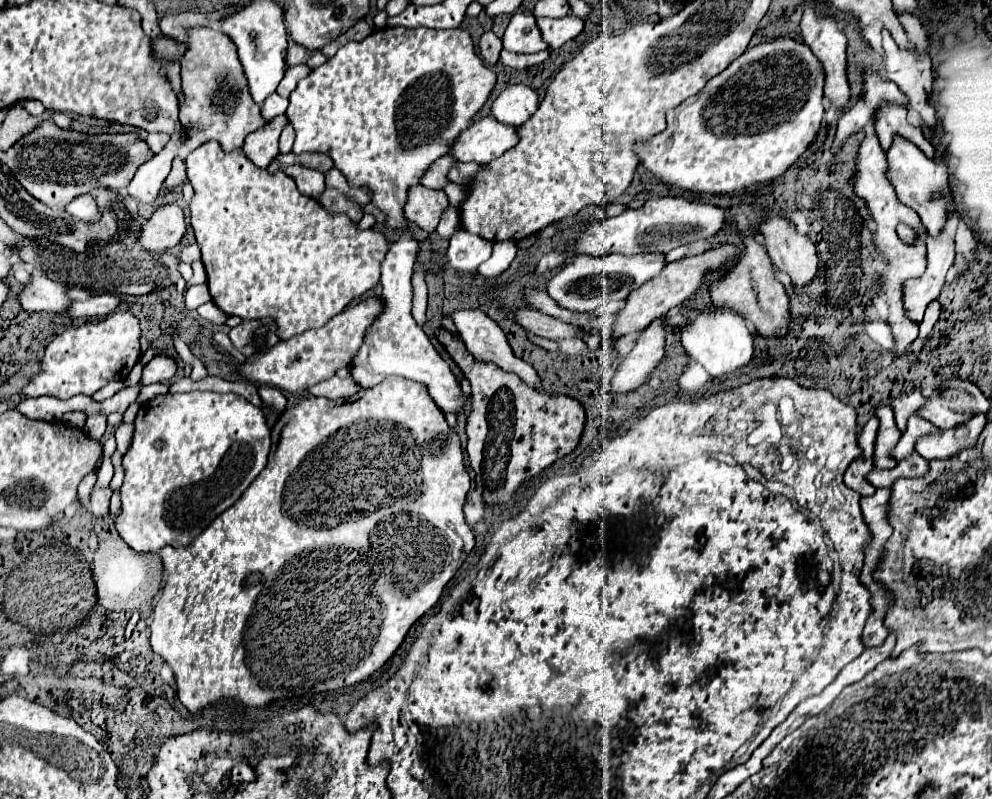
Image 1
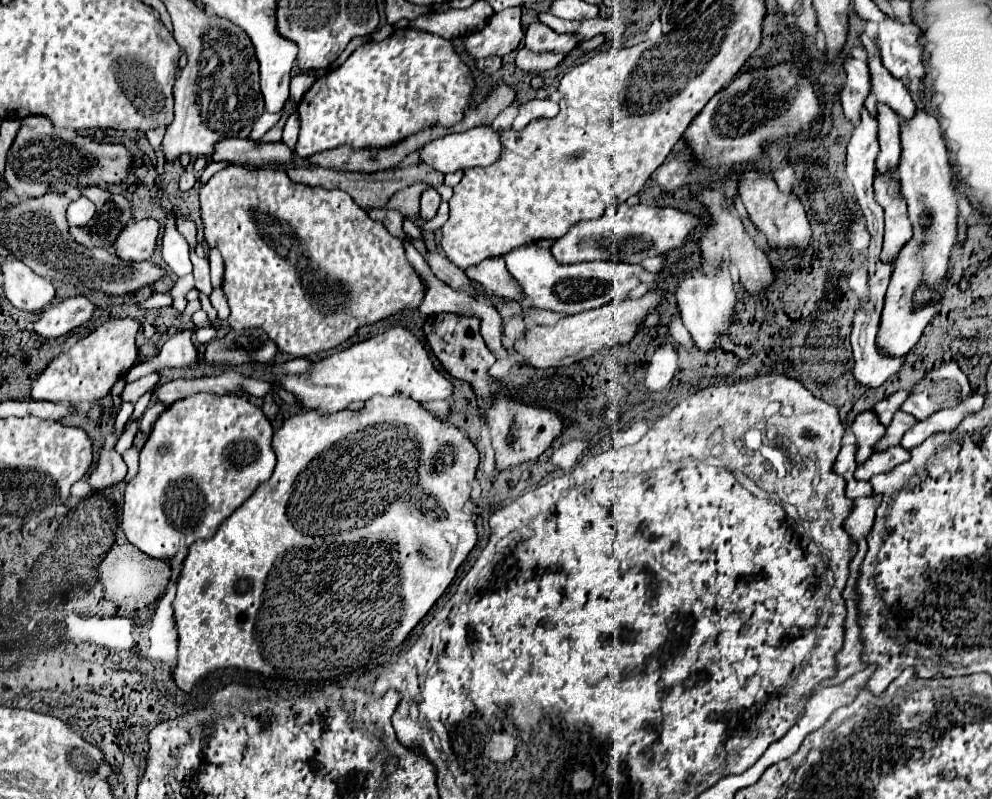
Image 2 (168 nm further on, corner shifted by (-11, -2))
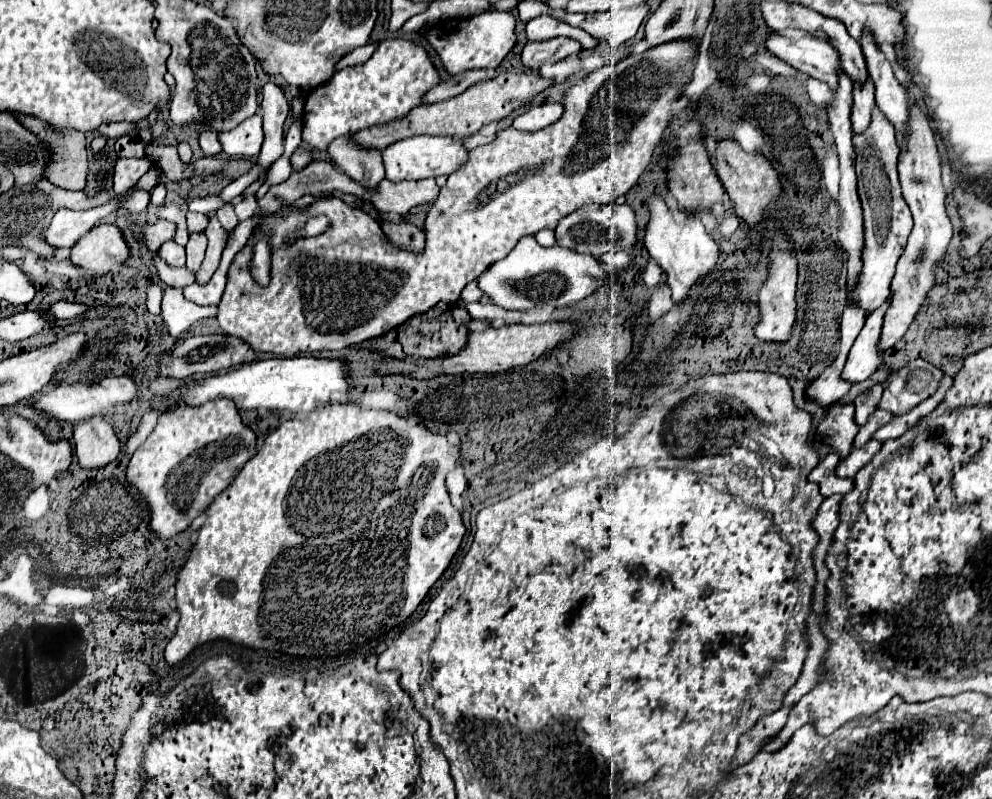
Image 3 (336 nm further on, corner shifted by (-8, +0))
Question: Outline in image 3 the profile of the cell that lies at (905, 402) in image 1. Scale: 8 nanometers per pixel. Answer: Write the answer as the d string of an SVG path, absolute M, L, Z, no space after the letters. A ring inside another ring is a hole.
M877 384L871 390L867 390L855 398L855 402L853 402L855 404L855 420L859 426L867 424L869 416L877 410L877 404L881 402L881 396L883 396L883 386Z

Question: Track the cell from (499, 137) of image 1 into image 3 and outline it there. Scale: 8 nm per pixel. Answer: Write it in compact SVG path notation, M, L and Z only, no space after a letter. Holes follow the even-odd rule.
M413 136L395 142L393 146L387 146L383 150L383 164L387 178L393 182L423 180L423 178L435 178L439 174L453 174L467 162L467 154L469 152L463 146L463 140L457 140L453 136Z

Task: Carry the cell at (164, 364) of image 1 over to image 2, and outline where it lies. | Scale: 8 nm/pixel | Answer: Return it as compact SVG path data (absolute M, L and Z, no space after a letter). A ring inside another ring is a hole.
M146 374L146 376L142 376L142 378L134 380L134 382L128 382L128 384L124 386L120 398L122 398L122 402L132 402L132 404L136 404L138 398L140 398L146 390L154 388L156 384L158 384L158 374Z

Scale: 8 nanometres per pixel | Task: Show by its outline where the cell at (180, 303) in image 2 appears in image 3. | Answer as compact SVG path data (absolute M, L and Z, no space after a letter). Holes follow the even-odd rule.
M194 233L190 235L189 241L185 246L186 251L186 264L185 267L196 273L205 257L208 240L205 234ZM203 236L203 237L199 237Z

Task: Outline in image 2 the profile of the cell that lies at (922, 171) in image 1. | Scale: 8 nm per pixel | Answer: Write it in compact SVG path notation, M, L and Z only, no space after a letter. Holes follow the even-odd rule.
M886 104L876 106L876 120L878 120L878 144L880 152L876 158L876 168L878 172L896 172L898 162L900 162L900 118L892 108Z

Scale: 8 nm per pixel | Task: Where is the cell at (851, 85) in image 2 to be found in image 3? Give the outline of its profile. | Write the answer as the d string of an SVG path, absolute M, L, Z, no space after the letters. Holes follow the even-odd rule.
M775 34L765 42L765 46L769 48L769 52L773 52L777 58L785 60L799 72L805 72L821 82L827 82L831 90L837 88L841 56L829 42L811 36L791 40L787 36Z

